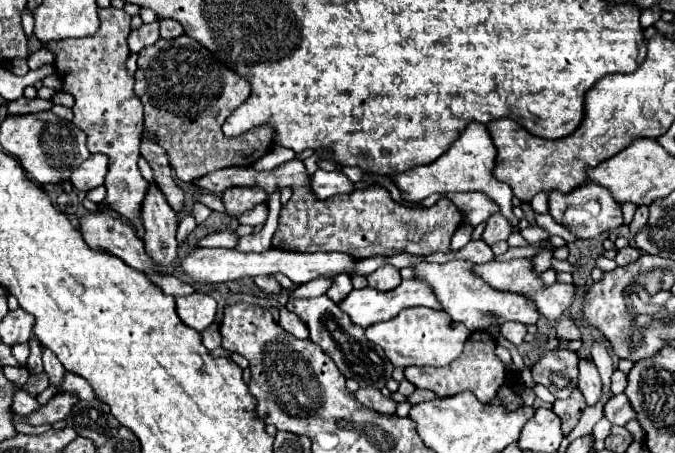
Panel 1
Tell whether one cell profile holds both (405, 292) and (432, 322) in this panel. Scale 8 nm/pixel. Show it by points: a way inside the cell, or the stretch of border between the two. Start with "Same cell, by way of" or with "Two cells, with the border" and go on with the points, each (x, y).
Two cells, with the border (365, 329), (377, 322), (396, 318), (397, 314), (400, 314), (403, 310), (413, 309), (414, 307), (424, 306), (426, 309), (438, 312), (444, 311)

